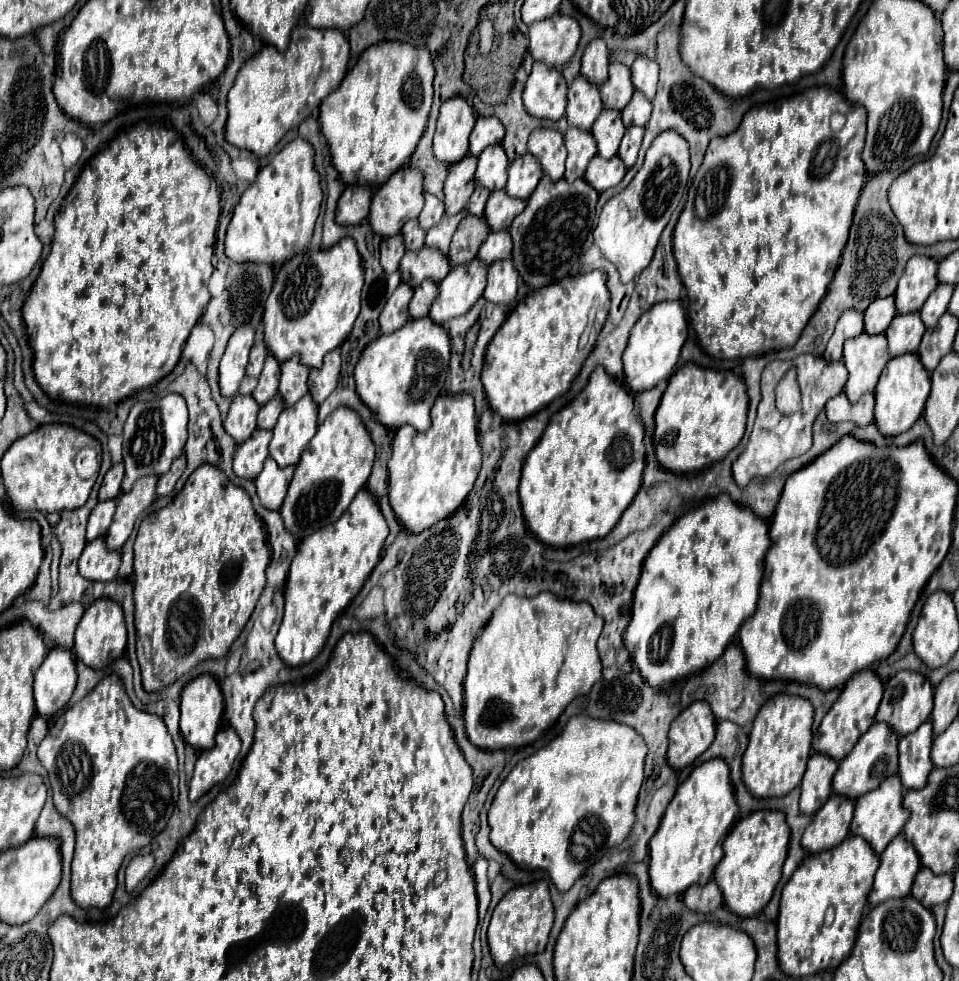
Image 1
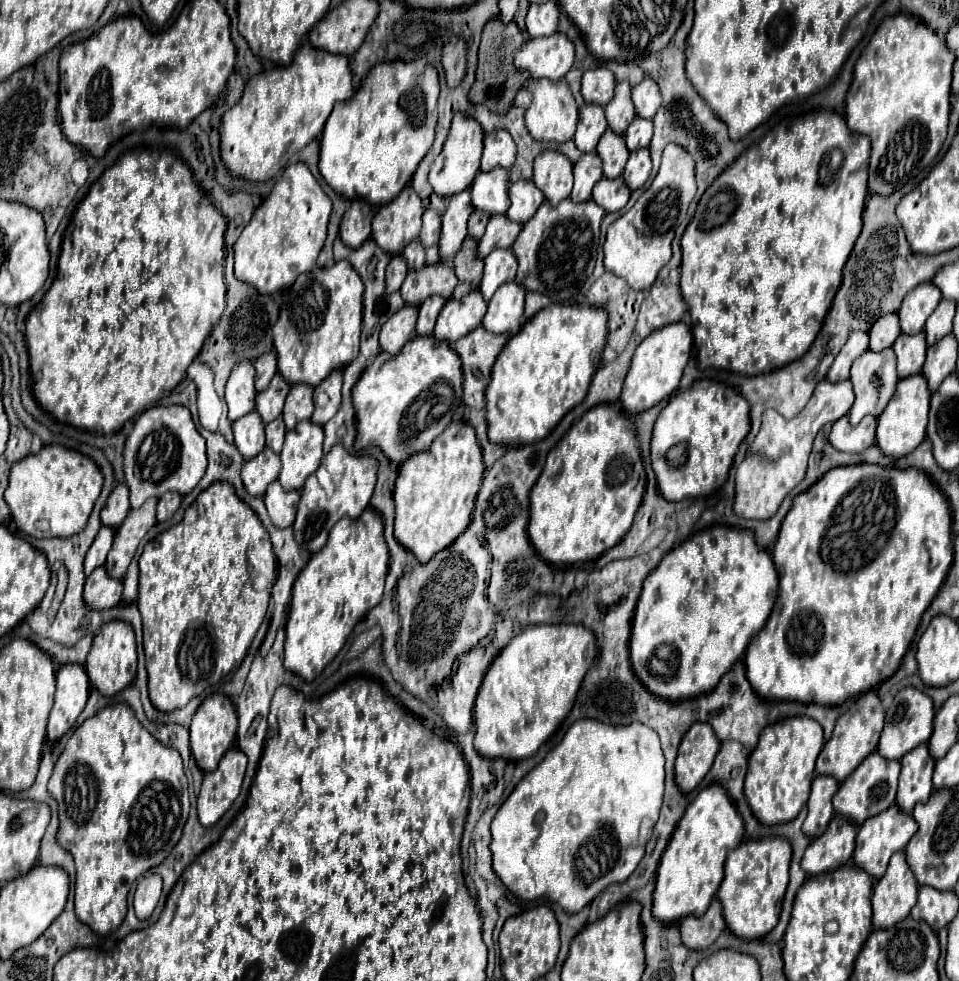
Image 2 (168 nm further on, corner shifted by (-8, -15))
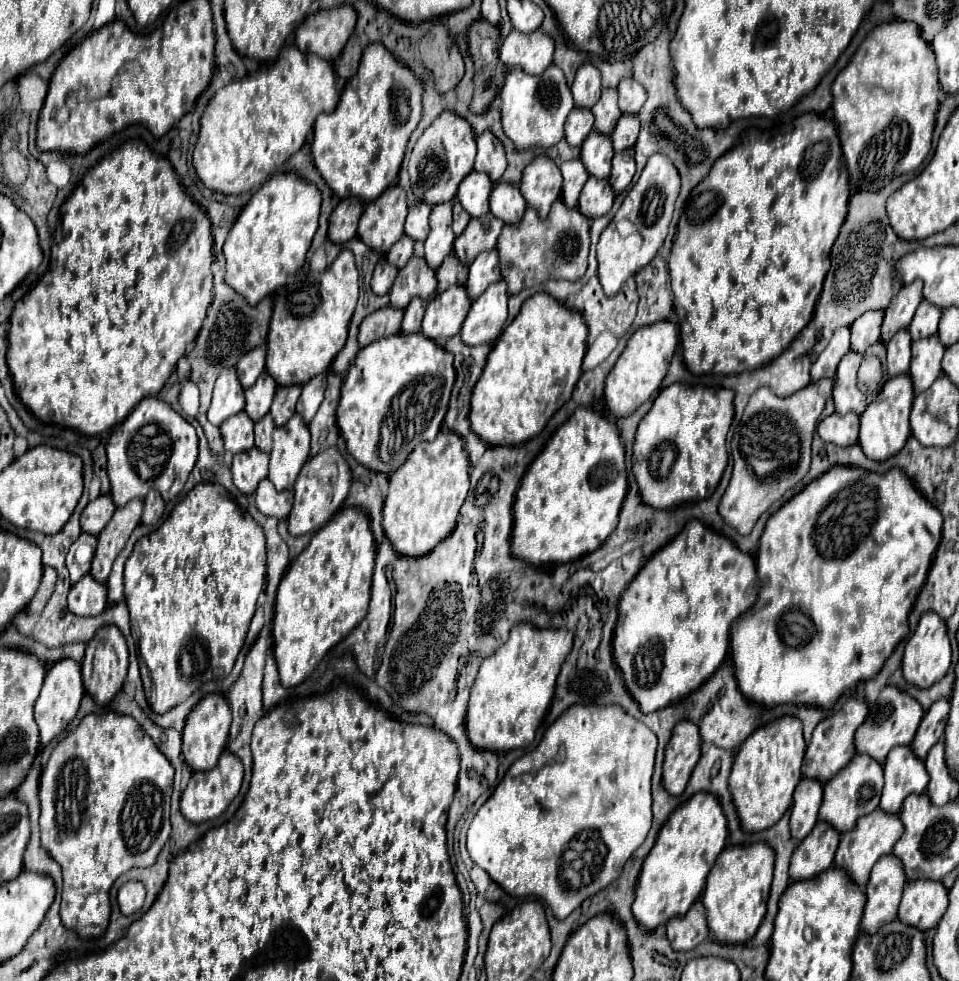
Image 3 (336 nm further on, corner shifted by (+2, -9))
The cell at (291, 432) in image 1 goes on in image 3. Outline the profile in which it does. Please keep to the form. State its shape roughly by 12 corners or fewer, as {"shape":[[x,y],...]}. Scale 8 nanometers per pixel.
{"shape":[[294,415],[274,429],[270,475],[292,489],[308,461],[310,431]]}

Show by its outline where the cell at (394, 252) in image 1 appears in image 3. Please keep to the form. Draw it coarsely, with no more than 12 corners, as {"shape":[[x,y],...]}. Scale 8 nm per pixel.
{"shape":[[384,257],[372,277],[372,291],[386,295],[398,269]]}

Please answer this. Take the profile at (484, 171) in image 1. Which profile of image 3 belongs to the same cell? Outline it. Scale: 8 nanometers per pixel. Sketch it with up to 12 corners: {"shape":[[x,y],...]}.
{"shape":[[472,171],[458,189],[470,217],[488,211],[492,181]]}

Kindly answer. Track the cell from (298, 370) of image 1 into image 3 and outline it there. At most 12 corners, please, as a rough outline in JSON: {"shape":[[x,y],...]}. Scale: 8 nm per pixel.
{"shape":[[300,385],[278,387],[270,407],[276,427],[294,415]]}

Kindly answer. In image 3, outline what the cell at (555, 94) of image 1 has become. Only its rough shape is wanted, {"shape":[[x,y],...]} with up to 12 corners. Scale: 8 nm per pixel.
{"shape":[[510,69],[498,97],[516,151],[564,137],[574,99],[564,71]]}

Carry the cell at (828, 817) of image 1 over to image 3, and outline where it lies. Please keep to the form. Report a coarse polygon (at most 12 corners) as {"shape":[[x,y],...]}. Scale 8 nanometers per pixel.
{"shape":[[818,821],[790,861],[794,881],[834,865],[840,835]]}

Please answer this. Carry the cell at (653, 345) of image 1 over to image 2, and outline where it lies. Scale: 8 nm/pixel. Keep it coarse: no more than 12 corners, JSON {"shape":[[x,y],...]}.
{"shape":[[686,323],[640,343],[620,395],[636,415],[678,389],[692,353]]}

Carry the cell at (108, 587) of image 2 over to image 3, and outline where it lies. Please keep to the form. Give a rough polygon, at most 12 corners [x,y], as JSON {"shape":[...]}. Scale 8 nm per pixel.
{"shape":[[90,575],[72,585],[68,609],[100,615],[108,607],[106,585]]}

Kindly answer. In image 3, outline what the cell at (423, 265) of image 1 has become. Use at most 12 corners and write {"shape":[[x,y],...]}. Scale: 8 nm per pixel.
{"shape":[[420,257],[398,271],[390,305],[406,309],[412,297],[432,299],[436,275]]}

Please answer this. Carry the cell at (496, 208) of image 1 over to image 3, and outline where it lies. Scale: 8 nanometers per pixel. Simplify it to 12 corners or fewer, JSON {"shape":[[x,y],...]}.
{"shape":[[486,213],[454,241],[454,255],[470,265],[492,251],[504,221]]}

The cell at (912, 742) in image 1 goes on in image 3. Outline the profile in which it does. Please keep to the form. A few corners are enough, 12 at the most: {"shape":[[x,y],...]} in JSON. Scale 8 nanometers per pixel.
{"shape":[[910,747],[884,763],[880,809],[900,813],[908,795],[924,793],[928,773]]}

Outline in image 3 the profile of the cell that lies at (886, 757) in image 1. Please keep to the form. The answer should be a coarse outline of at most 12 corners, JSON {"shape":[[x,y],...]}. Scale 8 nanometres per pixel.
{"shape":[[866,755],[824,785],[820,821],[848,833],[878,809],[882,765]]}

